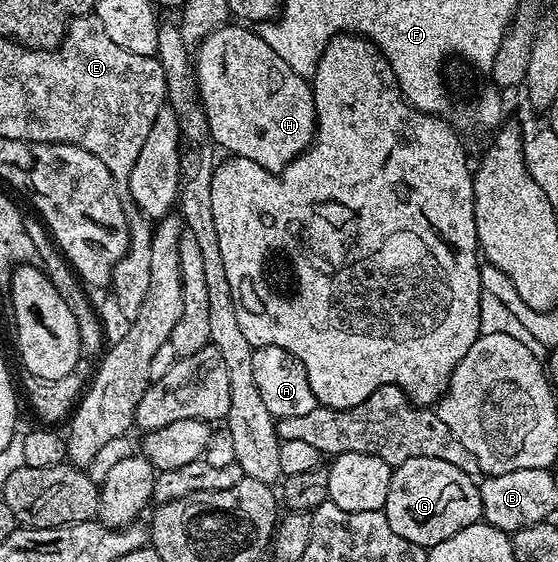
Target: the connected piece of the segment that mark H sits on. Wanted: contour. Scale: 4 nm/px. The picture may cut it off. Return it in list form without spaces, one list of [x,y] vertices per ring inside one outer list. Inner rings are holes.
[[[232,24],[221,25],[209,36],[205,36],[193,54],[193,67],[197,81],[197,96],[201,101],[202,113],[207,116],[207,133],[210,141],[215,141],[221,149],[227,150],[223,152],[226,152],[228,155],[236,158],[244,158],[245,160],[253,160],[253,164],[261,164],[261,168],[265,168],[269,172],[277,174],[279,171],[284,170],[298,154],[302,154],[315,140],[315,91],[312,83],[308,81],[308,79],[302,78],[297,72],[293,72],[292,68],[290,68],[285,61],[281,60],[276,52],[273,52],[273,50],[269,48],[269,44],[267,44],[254,29],[248,28],[243,24],[235,24],[239,26],[231,25]]]

